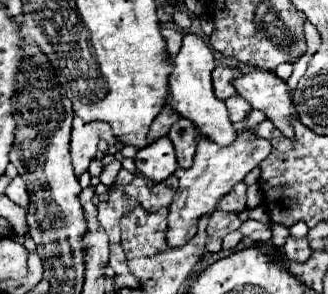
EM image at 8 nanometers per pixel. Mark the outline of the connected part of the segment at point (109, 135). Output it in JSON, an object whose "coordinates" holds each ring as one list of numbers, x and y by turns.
{"coordinates":[[75,118,73,120,73,132,71,132,71,158,73,158,73,170,77,174,77,178,89,170,89,164,91,160,95,158,97,154,97,144,105,140,105,142,113,142,115,136,113,136,113,130,109,128,109,124,105,122,91,122,91,124,85,124,81,118]]}

